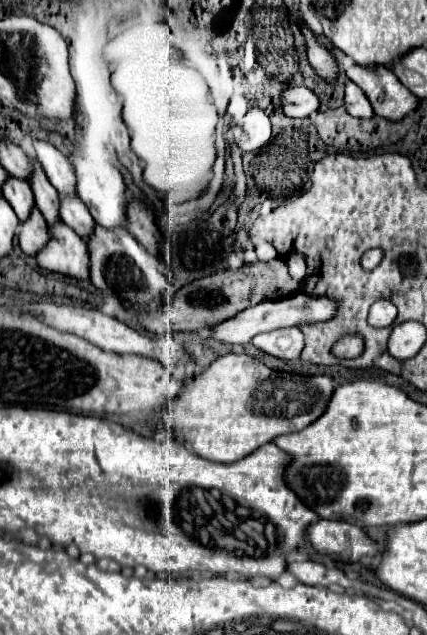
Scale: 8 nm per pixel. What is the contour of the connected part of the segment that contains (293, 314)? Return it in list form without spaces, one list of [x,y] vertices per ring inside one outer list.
[[[295,293],[289,295],[287,299],[279,299],[279,301],[265,301],[259,303],[255,307],[247,307],[245,311],[241,311],[237,317],[223,321],[219,327],[209,329],[209,337],[223,341],[223,343],[237,343],[237,345],[245,345],[249,343],[255,335],[265,333],[265,331],[273,331],[273,329],[281,329],[281,327],[297,327],[297,325],[309,325],[309,323],[327,323],[331,319],[337,317],[339,311],[339,303],[337,299],[329,299],[325,295],[315,297],[309,293]]]

